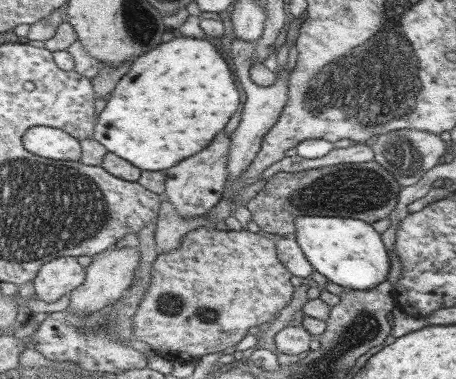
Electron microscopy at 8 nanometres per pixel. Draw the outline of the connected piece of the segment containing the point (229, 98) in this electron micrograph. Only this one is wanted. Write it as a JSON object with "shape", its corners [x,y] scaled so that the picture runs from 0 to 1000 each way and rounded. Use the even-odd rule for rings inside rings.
{"shape":[[[382,98],[375,111],[349,116],[340,132],[296,153],[283,187],[252,224],[252,237],[215,309],[206,367],[228,380],[239,401],[300,438],[305,449],[375,446],[393,422],[423,412],[450,391],[467,359],[498,327],[524,280],[524,253],[507,211],[507,190],[480,137],[458,106]]]}

